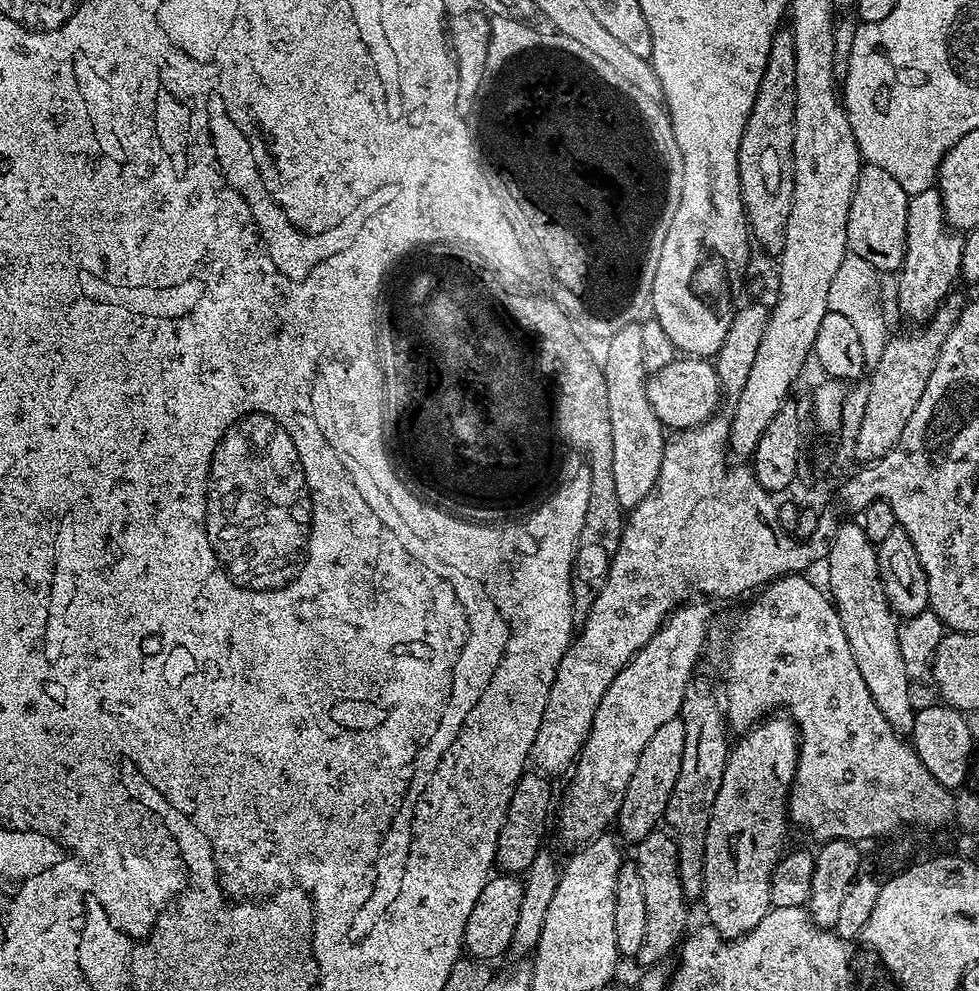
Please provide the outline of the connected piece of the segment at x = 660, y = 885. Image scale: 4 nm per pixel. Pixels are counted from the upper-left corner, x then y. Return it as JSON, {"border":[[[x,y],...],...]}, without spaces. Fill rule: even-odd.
{"border":[[[667,831],[651,832],[645,840],[635,845],[634,863],[638,870],[638,878],[642,878],[642,895],[646,902],[646,935],[642,937],[642,946],[635,956],[635,963],[647,970],[664,962],[668,955],[677,951],[678,945],[685,939],[689,931],[688,904],[682,882],[678,874],[678,854],[676,841]]]}

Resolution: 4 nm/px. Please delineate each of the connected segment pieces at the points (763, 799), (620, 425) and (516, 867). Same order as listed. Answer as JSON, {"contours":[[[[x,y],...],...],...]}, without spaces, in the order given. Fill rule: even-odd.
{"contours":[[[[765,718],[756,725],[755,728],[748,729],[739,737],[740,741],[731,745],[728,753],[728,761],[726,762],[726,770],[722,774],[722,786],[718,786],[718,798],[714,798],[714,806],[710,814],[710,826],[706,834],[706,842],[704,843],[704,891],[702,893],[702,901],[704,900],[704,908],[708,911],[707,923],[714,930],[718,930],[725,940],[737,940],[739,936],[744,936],[750,930],[754,930],[754,926],[758,926],[758,922],[762,922],[762,918],[766,918],[766,914],[772,908],[770,898],[771,876],[776,870],[777,864],[782,859],[784,848],[784,835],[790,829],[790,821],[788,819],[788,791],[792,788],[792,779],[796,776],[796,763],[800,757],[800,734],[796,731],[796,725],[791,719],[772,720],[776,718]]],[[[639,323],[626,325],[622,330],[606,341],[608,349],[602,359],[602,371],[606,382],[606,398],[610,402],[610,426],[612,427],[612,442],[614,446],[614,491],[618,494],[621,509],[631,510],[642,502],[656,484],[658,470],[661,466],[662,454],[666,443],[666,429],[660,423],[658,414],[650,406],[646,385],[646,373],[642,362],[642,330]]],[[[536,770],[525,771],[514,786],[510,806],[504,815],[502,830],[496,843],[495,867],[504,874],[524,874],[534,862],[534,858],[545,847],[544,827],[548,824],[548,811],[553,811],[552,788],[549,777]]]]}

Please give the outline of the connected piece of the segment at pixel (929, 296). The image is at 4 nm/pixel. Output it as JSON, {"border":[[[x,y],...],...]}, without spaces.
{"border":[[[933,186],[922,190],[922,194],[908,197],[904,261],[894,276],[896,304],[906,319],[927,322],[948,299],[953,291],[952,283],[960,280],[963,245],[963,235],[949,228],[948,221],[944,219],[939,187]]]}

